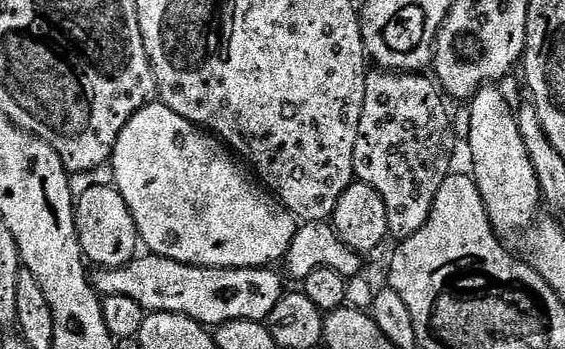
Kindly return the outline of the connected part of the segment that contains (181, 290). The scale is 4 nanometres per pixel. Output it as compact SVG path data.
M143 254L120 268L96 271L93 283L100 297L133 298L133 302L137 302L148 313L181 314L204 326L218 326L234 320L266 321L273 306L277 306L285 294L284 277L279 277L275 270L271 266L198 268L195 264L182 264L154 254Z

